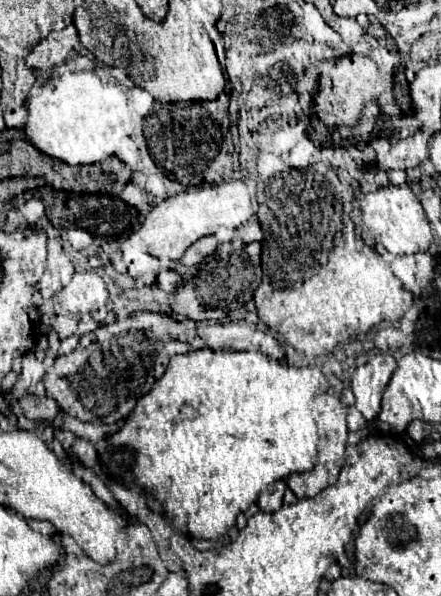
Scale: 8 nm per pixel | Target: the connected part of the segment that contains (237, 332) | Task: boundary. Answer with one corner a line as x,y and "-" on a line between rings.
244,321
218,323
218,325
198,325
198,337
212,351
260,351
276,361
282,359
282,347
276,339

